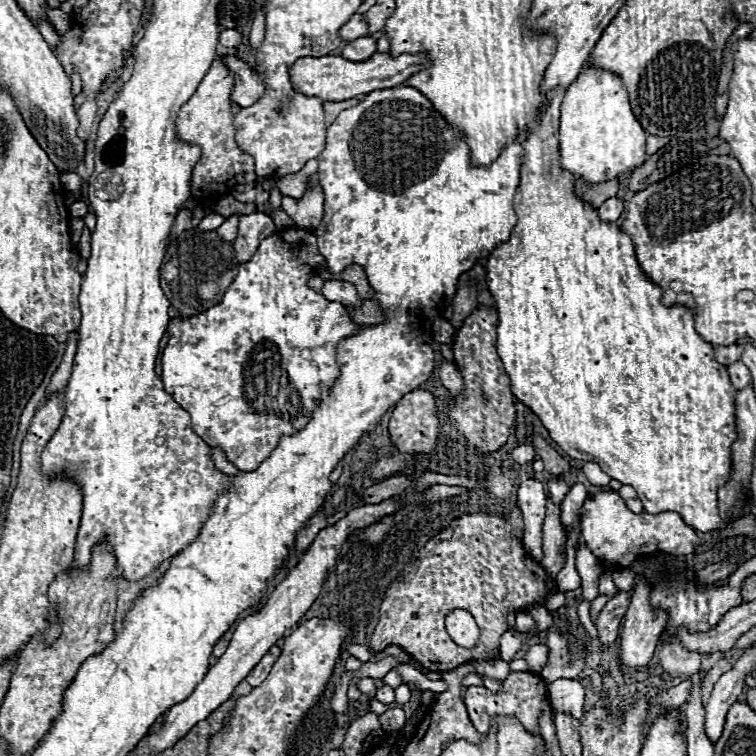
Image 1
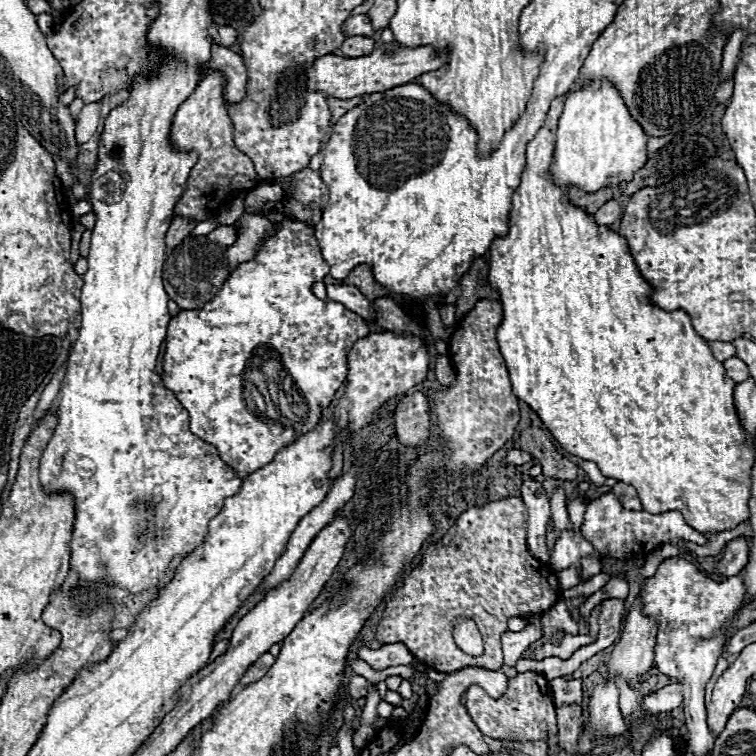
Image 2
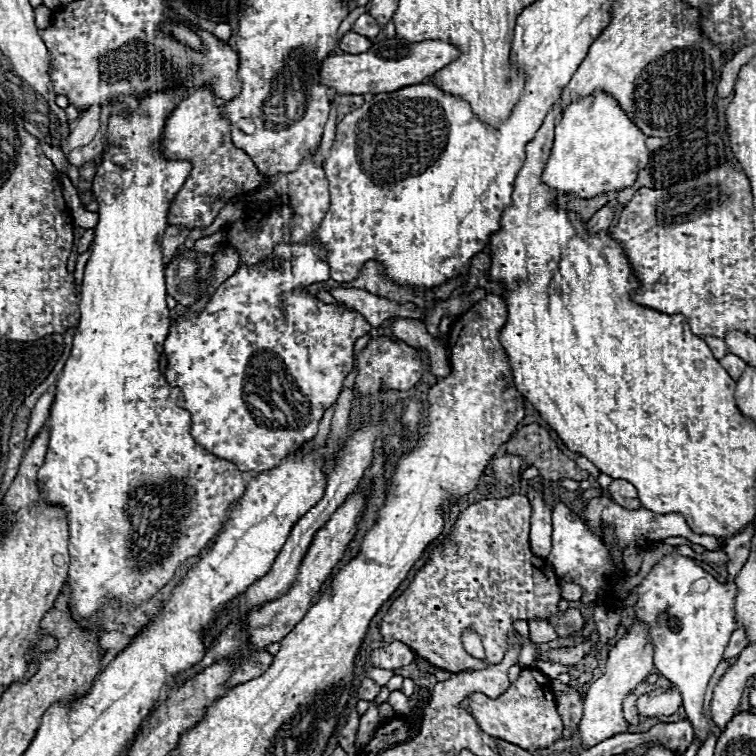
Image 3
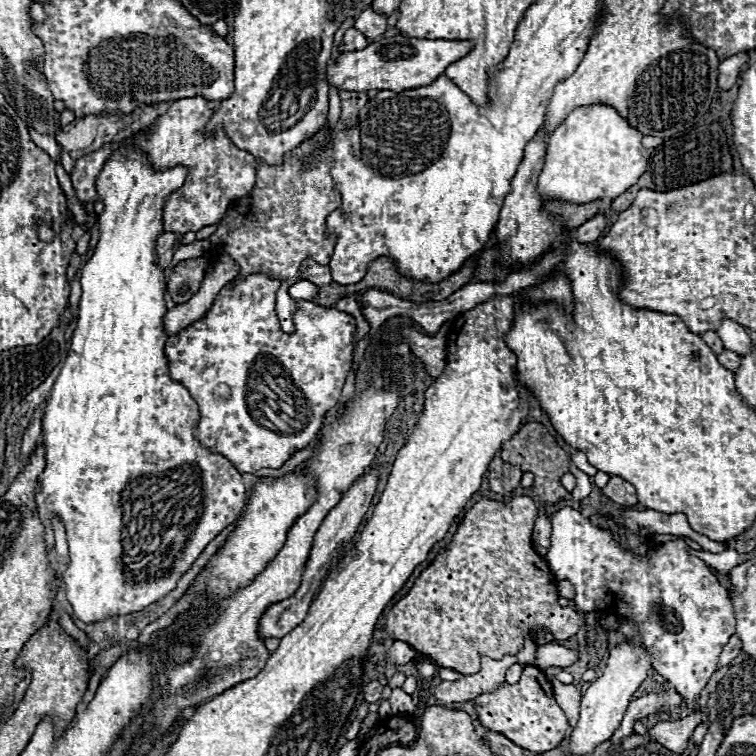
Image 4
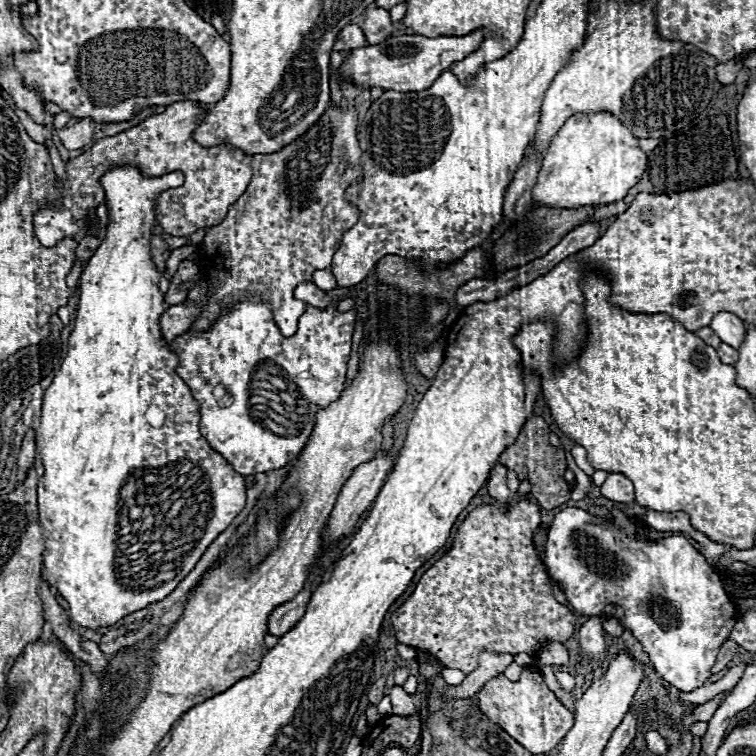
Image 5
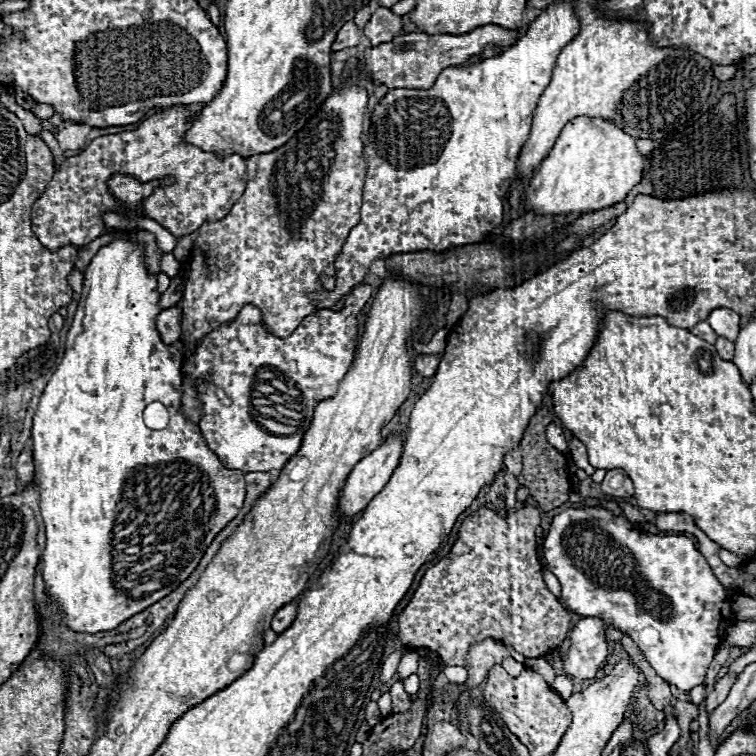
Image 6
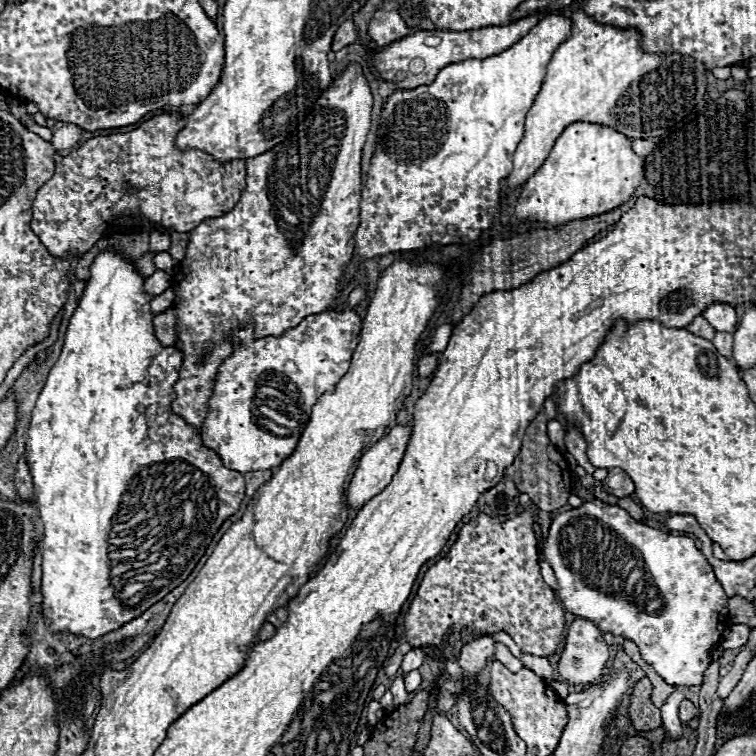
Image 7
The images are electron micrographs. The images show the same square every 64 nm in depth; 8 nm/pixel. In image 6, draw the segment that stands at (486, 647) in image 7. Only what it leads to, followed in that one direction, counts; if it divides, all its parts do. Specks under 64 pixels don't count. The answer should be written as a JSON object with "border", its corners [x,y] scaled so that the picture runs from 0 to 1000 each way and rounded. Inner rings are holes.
{"border":[[[640,847],[630,854],[622,857],[619,865],[619,899],[616,899],[616,910],[624,913],[630,910],[635,902],[643,899],[648,884],[653,884],[653,878],[664,878],[667,870],[672,870],[675,862],[651,847]]]}

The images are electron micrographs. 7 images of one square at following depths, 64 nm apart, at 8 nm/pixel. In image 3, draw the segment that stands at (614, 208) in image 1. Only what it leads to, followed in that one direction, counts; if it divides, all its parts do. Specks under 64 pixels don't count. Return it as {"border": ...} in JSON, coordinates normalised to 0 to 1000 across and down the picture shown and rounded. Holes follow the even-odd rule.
{"border":[[[802,270],[799,275],[794,275],[780,291],[778,291],[778,304],[786,310],[791,304],[802,304],[807,299],[807,294],[812,291],[812,272]]]}

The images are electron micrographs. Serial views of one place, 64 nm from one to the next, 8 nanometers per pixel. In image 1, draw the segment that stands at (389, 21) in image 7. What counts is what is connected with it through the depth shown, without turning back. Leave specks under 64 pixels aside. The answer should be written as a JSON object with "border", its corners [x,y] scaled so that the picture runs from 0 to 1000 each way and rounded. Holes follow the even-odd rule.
{"border":[[[468,19],[466,26],[458,29],[458,32],[450,37],[450,42],[447,42],[447,48],[450,48],[455,56],[474,53],[474,50],[479,50],[479,48],[484,48],[484,45],[487,45],[487,34],[484,34],[484,26],[481,26],[479,19]]]}

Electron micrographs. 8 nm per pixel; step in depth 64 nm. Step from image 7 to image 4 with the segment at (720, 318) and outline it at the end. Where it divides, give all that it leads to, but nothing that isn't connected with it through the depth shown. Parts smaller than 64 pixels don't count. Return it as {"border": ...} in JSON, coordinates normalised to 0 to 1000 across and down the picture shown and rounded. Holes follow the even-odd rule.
{"border":[[[968,423],[955,426],[950,444],[955,447],[958,458],[966,460],[968,466],[976,466],[976,471],[987,471],[992,463],[997,463],[997,450],[989,444],[989,439],[979,429]]]}

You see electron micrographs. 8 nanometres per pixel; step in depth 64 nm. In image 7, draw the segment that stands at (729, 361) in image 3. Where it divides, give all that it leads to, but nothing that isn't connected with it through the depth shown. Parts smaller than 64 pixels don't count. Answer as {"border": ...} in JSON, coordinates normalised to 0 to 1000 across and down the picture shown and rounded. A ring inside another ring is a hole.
{"border":[[[947,439],[947,444],[944,444],[944,458],[947,458],[947,463],[955,468],[955,471],[960,471],[960,474],[968,474],[968,442],[963,442],[963,439]]]}

